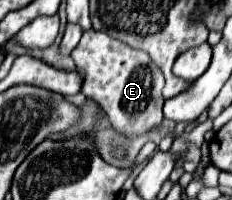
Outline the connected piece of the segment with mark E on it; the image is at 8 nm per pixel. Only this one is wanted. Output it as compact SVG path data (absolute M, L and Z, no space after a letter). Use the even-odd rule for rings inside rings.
M86 31L72 51L76 67L84 75L82 93L96 101L110 117L114 129L124 137L134 137L162 123L162 87L164 75L152 65L148 53L132 49L124 41L116 41L102 31Z

